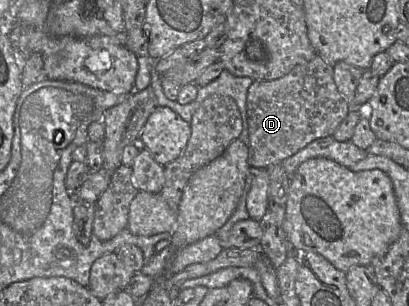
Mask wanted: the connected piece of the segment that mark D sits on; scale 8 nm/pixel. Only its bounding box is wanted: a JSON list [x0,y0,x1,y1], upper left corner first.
[247,55,351,169]

